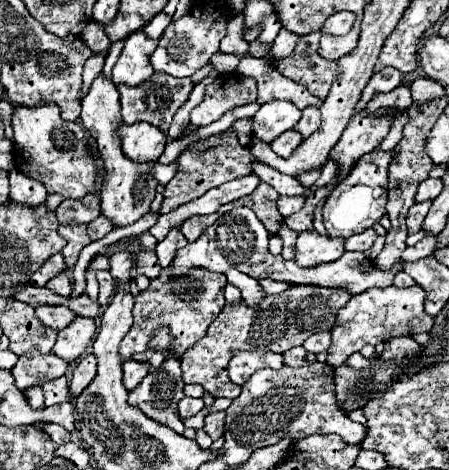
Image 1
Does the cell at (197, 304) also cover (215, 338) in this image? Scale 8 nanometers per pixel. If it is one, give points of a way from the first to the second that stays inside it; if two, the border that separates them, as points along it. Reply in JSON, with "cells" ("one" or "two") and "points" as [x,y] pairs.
{"cells":"two","points":[[180,359],[197,340],[205,336],[209,326],[215,321],[215,318],[219,316],[221,310],[226,305]]}

